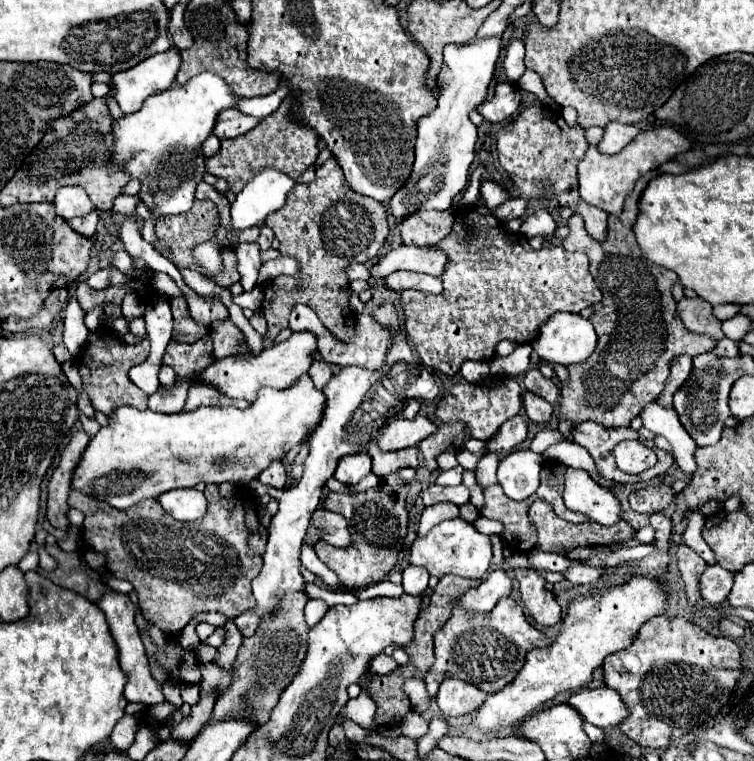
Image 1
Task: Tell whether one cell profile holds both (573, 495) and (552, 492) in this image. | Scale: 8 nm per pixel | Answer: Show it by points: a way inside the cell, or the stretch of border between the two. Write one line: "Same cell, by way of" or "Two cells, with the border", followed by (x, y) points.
Two cells, with the border (567, 467), (564, 474), (564, 504), (566, 505), (566, 508), (568, 508), (568, 510), (584, 515), (585, 517), (588, 517), (590, 520)

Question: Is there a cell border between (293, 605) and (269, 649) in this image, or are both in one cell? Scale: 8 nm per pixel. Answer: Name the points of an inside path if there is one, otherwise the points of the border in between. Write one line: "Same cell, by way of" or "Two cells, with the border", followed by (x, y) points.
Same cell, by way of (277, 640)

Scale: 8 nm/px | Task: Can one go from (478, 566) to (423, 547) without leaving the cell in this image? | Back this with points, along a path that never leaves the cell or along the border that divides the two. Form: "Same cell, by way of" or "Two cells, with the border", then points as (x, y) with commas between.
Same cell, by way of (468, 563)

